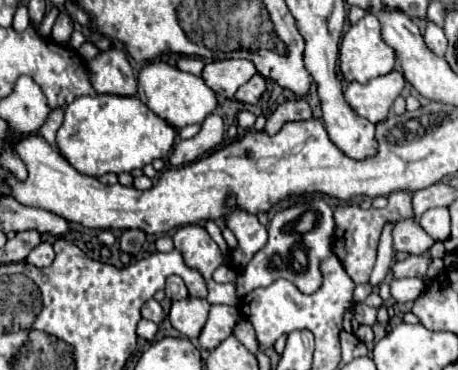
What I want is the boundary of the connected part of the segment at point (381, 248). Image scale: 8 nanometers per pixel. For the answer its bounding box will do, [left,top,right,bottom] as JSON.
[370,223,394,285]

